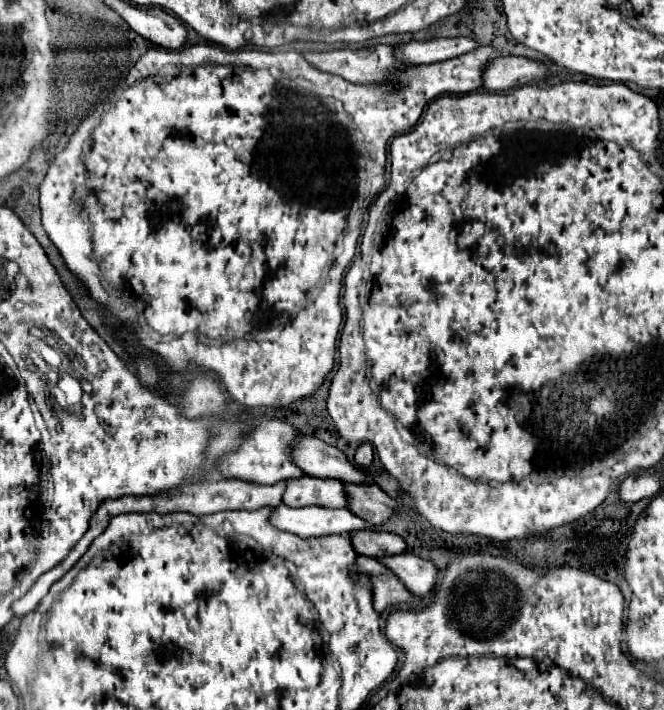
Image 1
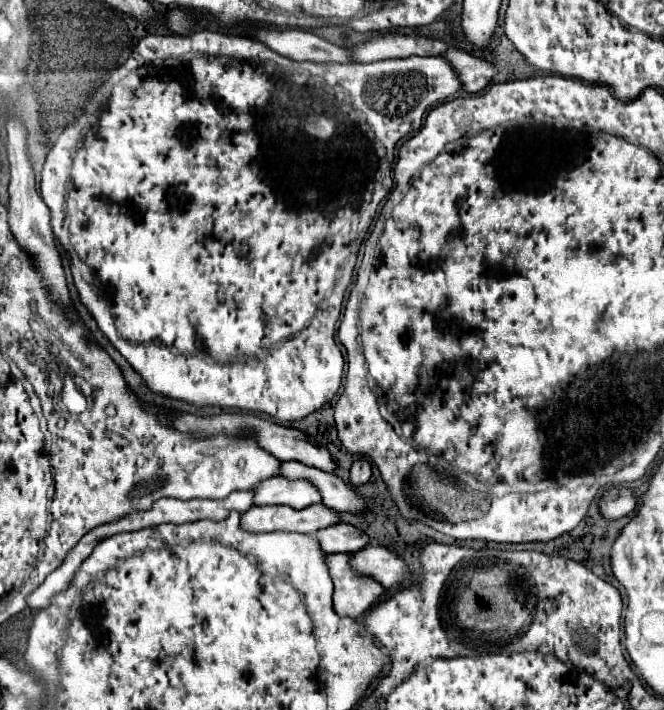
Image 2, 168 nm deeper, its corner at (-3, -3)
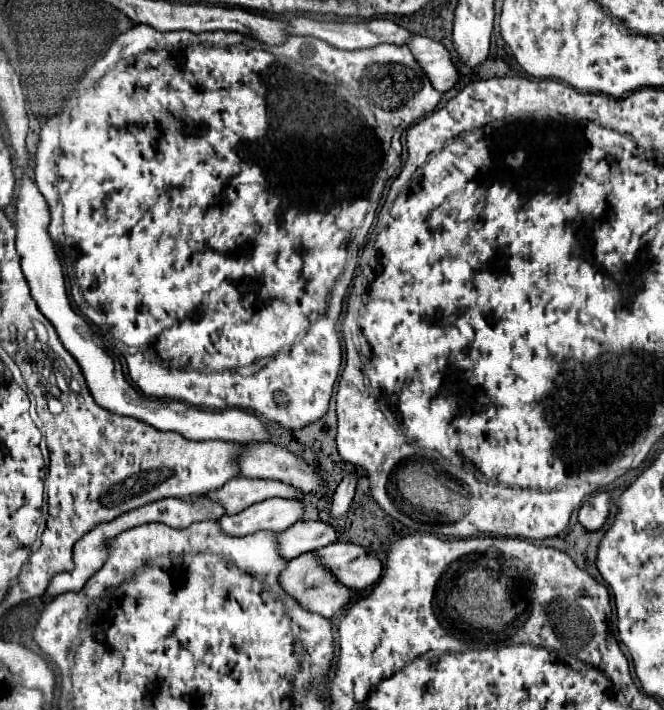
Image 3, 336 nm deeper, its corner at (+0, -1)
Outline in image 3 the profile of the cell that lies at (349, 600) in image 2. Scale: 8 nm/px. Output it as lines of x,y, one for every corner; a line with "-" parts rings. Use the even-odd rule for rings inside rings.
305,552
305,554
289,560
287,568
279,576
279,582
287,594
291,594
293,598
299,600
301,606
305,606
307,610
321,614
325,618
333,618
339,610
343,610
351,602
353,590
343,586
341,582
337,582
337,578
331,574
331,570
325,570
325,568
327,566
323,566
323,562
319,562
315,558
315,552

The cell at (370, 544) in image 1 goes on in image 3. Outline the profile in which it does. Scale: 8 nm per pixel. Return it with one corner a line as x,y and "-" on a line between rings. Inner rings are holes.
297,522
279,536
279,552
289,560
305,552
315,552
337,540
337,530
327,522

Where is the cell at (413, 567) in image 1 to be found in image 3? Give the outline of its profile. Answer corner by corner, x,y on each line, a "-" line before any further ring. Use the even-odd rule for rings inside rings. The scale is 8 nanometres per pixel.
335,542
317,550
317,556
333,570
341,584
355,590
367,590
381,578
381,560
363,546

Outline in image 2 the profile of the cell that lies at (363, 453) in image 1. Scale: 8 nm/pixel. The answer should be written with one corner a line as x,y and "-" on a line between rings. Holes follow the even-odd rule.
356,460
350,468
350,484
356,488
356,486
362,486
370,480
372,476
372,468
370,468
370,462
368,460

